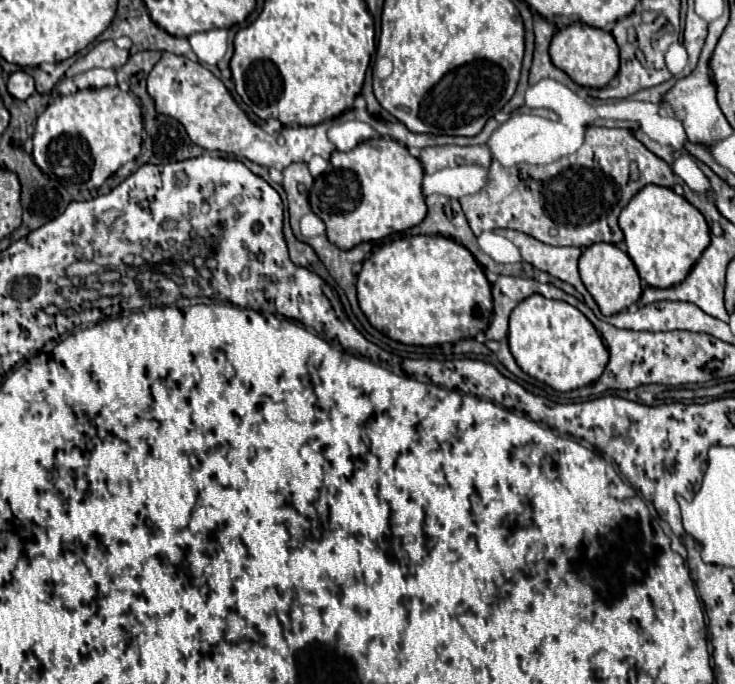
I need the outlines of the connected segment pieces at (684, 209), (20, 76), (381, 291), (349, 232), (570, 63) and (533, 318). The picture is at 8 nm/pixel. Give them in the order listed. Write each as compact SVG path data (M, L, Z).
M648 184L620 212L618 224L624 232L626 254L632 258L638 274L654 288L670 288L680 284L710 244L710 228L684 196L670 188Z
M22 70L10 74L8 78L8 92L16 98L16 100L26 100L28 96L34 94L34 78Z
M440 235L408 236L384 244L362 262L356 288L360 308L368 322L382 334L402 344L438 346L444 342L474 338L478 332L486 330L492 316L490 282L486 280L482 266L474 260L468 248L462 248L462 244Z
M370 138L358 144L354 150L332 152L328 170L314 180L314 186L310 190L310 206L312 206L312 212L324 220L328 240L338 248L350 250L362 242L380 240L392 232L408 230L426 218L422 176L424 176L424 170L420 160L416 160L404 144L392 138Z
M576 22L562 30L558 30L550 42L550 58L552 62L562 68L576 84L586 88L602 88L606 86L620 68L618 46L610 32Z
M540 294L522 300L510 314L508 344L516 364L532 378L558 392L576 390L602 376L608 350L592 322L574 306L562 300L548 300Z

